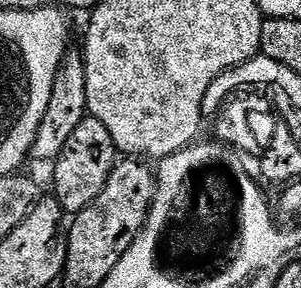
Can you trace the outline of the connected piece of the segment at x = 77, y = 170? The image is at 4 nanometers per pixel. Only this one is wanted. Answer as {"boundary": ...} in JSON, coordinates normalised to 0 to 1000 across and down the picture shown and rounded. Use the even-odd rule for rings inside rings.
{"boundary":[[[289,406],[266,420],[266,434],[252,434],[239,476],[226,476],[213,517],[173,566],[179,580],[173,677],[206,715],[209,736],[266,736],[292,712],[306,712],[319,684],[332,684],[395,538],[399,528],[382,510],[372,472],[359,465],[359,448],[346,448],[336,420]]]}

